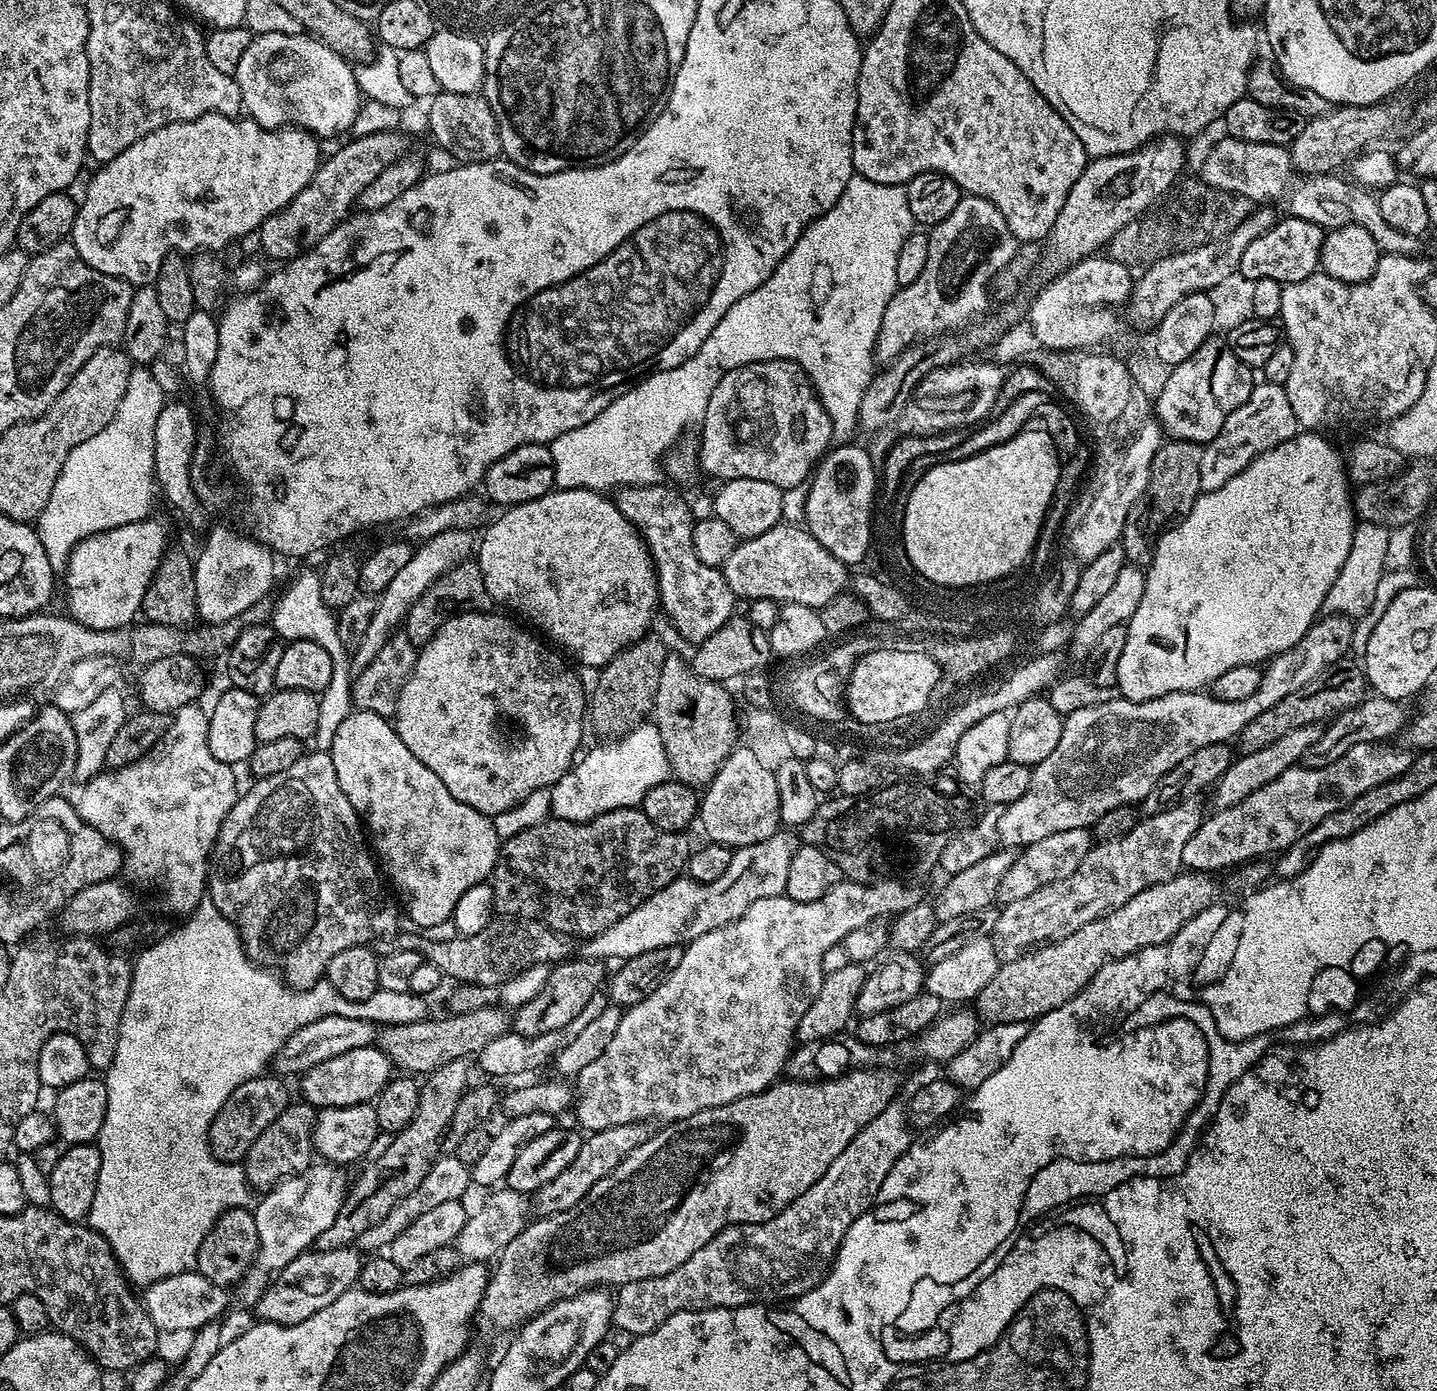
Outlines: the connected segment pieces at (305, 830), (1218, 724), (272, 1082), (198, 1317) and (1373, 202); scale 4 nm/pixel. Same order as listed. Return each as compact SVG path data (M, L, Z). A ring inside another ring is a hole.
M309 751L302 758L298 758L298 762L294 762L294 766L290 766L290 770L282 770L282 774L274 774L265 780L256 780L253 785L253 788L245 796L243 793L237 799L230 814L220 827L219 847L228 849L220 856L221 862L224 863L224 876L216 871L211 873L210 898L218 906L220 913L236 925L236 930L240 933L241 940L244 941L244 948L257 964L269 970L279 970L293 988L301 990L313 988L315 984L321 983L322 977L330 966L330 958L334 958L334 954L338 954L341 950L350 950L359 944L371 945L373 943L371 940L380 940L383 936L391 937L397 931L396 923L399 922L401 913L398 911L397 901L390 895L389 889L382 879L381 869L366 843L366 832L362 827L361 817L356 815L354 806L350 806L350 798L346 798L346 794L342 794L342 786L338 786L338 774L334 774L334 762L327 751Z
M1325 615L1317 619L1293 648L1279 652L1267 661L1258 690L1254 690L1250 698L1242 698L1242 702L1222 702L1207 691L1197 690L1171 692L1142 702L1117 698L1098 706L1074 710L1074 714L1063 717L1064 729L1050 756L1032 768L1030 790L1022 794L1018 802L1007 805L1001 811L998 822L1000 844L1008 850L1019 850L1025 844L1033 844L1050 834L1058 834L1058 830L1088 828L1095 820L1102 818L1102 814L1114 810L1119 804L1135 805L1144 800L1146 794L1154 790L1154 782L1158 782L1162 774L1178 766L1182 758L1190 758L1190 754L1194 754L1194 750L1202 750L1202 746L1235 741L1250 726L1250 722L1258 719L1262 710L1270 710L1274 702L1282 702L1286 694L1294 694L1294 690L1306 686L1310 678L1318 678L1318 674L1326 670L1326 666L1345 659L1346 653L1351 649L1352 629L1353 621L1347 616Z
M261 1074L242 1082L242 1086L234 1090L234 1094L222 1106L222 1110L218 1110L208 1131L208 1141L212 1144L213 1154L220 1160L243 1161L250 1146L258 1142L258 1134L262 1134L262 1130L266 1130L266 1126L270 1126L270 1122L274 1122L274 1118L278 1118L278 1114L282 1114L282 1110L288 1108L290 1097L287 1086L280 1081L283 1079L276 1074L268 1075Z
M189 1270L147 1285L142 1292L142 1303L161 1333L191 1334L196 1329L221 1319L219 1316L228 1308L228 1295L229 1289L210 1282L210 1278L202 1278L198 1271Z
M1225 135L1208 152L1208 157L1200 164L1199 183L1206 184L1217 192L1230 192L1233 196L1245 196L1253 202L1272 202L1281 200L1291 215L1306 222L1314 222L1325 230L1357 224L1365 227L1373 235L1374 242L1381 253L1389 256L1411 256L1421 250L1421 237L1402 234L1394 230L1386 218L1382 218L1379 199L1366 187L1343 180L1340 174L1327 176L1306 176L1298 174L1292 165L1291 151L1282 144L1263 144L1262 142L1242 142Z

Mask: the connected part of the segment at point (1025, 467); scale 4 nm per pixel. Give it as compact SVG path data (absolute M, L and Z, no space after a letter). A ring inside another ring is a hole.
M1025 430L1019 432L1013 440L1008 440L1004 444L999 444L993 448L987 448L984 452L979 452L976 456L971 456L965 460L955 460L949 464L939 464L934 466L926 473L918 482L918 486L914 486L907 493L908 500L904 504L905 520L904 520L904 542L906 554L909 555L910 562L918 570L927 572L927 577L932 586L945 588L971 588L977 586L982 580L988 580L989 576L995 576L1003 579L1010 573L1015 573L1017 568L1015 564L1020 564L1029 559L1033 555L1038 541L1042 536L1045 517L1049 514L1049 508L1053 505L1053 496L1055 494L1055 486L1058 482L1062 461L1056 455L1054 442L1046 431Z

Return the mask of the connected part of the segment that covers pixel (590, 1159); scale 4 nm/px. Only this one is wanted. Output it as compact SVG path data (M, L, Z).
M645 1122L588 1132L581 1139L578 1154L574 1154L570 1166L566 1166L566 1170L562 1170L562 1174L557 1174L554 1182L546 1182L546 1186L542 1186L535 1192L535 1211L537 1208L540 1216L553 1216L562 1214L562 1210L570 1210L570 1206L578 1206L578 1202L582 1202L582 1198L586 1198L586 1194L590 1194L593 1186L602 1182L602 1178L606 1178L606 1174L614 1171L630 1153L638 1150L638 1146L642 1146L642 1142L646 1142L652 1137L653 1131L653 1125Z

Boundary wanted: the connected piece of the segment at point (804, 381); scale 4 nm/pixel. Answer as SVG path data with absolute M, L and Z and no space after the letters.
M755 360L753 364L744 364L721 375L718 386L714 386L714 394L708 396L708 405L704 411L700 436L698 435L698 455L701 469L712 476L717 476L717 481L737 480L738 478L758 478L758 482L774 482L779 488L801 487L811 477L815 467L820 463L820 457L829 451L832 439L832 423L822 406L822 402L816 397L816 390L808 380L807 374L794 362L789 360Z

